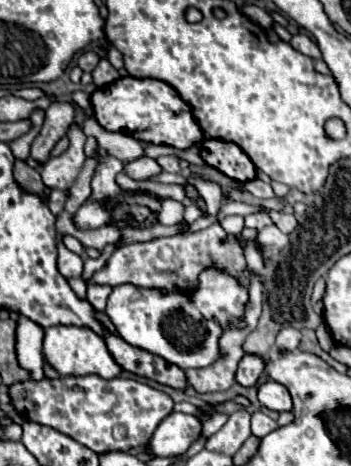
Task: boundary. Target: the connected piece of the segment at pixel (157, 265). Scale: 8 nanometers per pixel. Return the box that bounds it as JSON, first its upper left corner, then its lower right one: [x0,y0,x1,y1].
[86,222,248,288]

